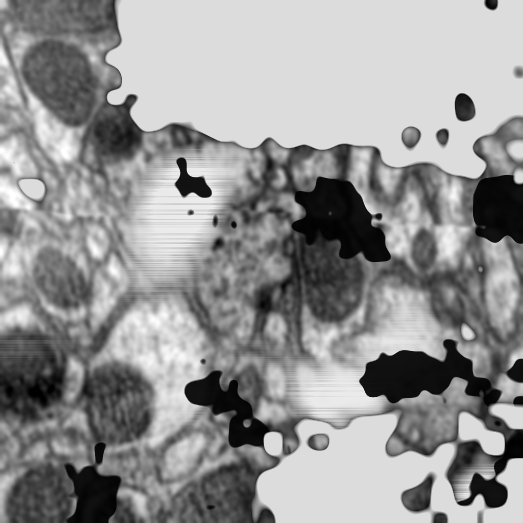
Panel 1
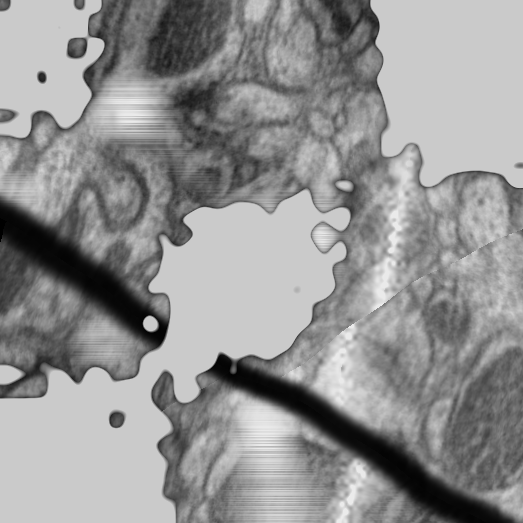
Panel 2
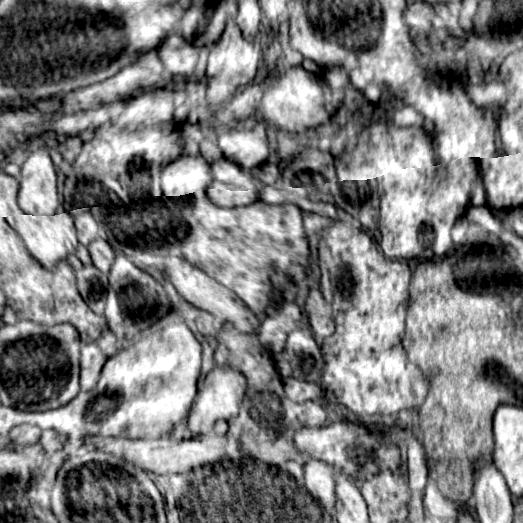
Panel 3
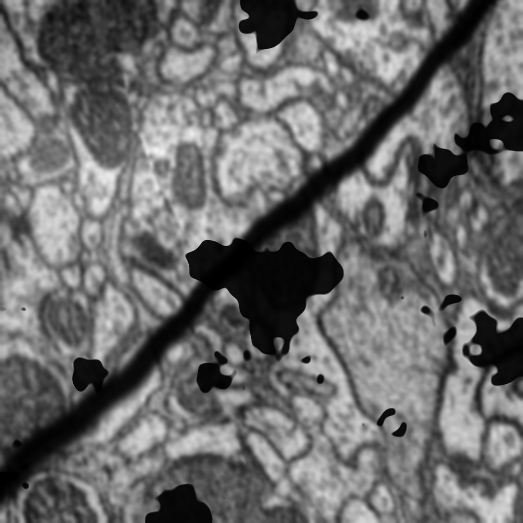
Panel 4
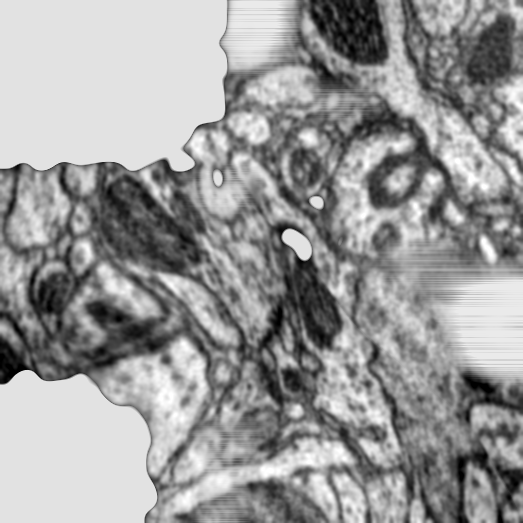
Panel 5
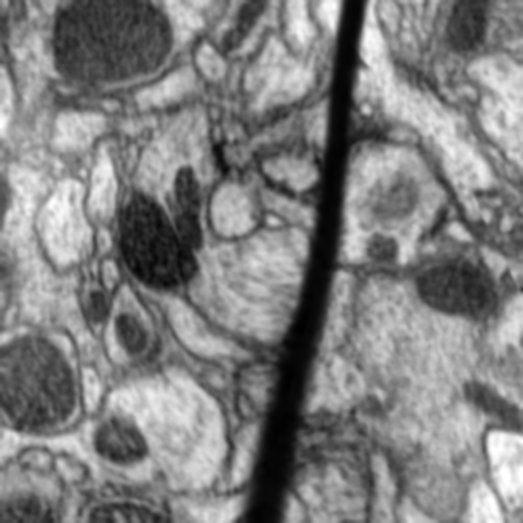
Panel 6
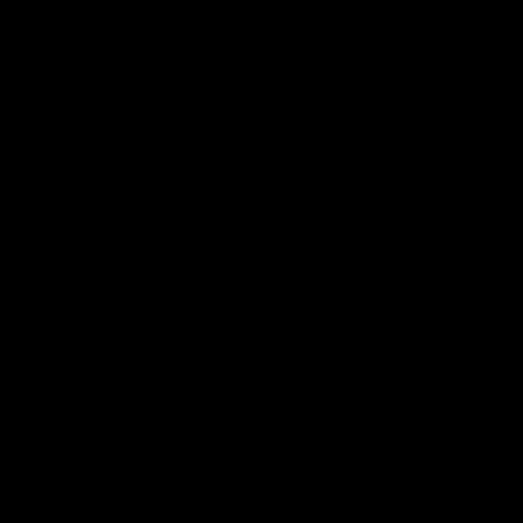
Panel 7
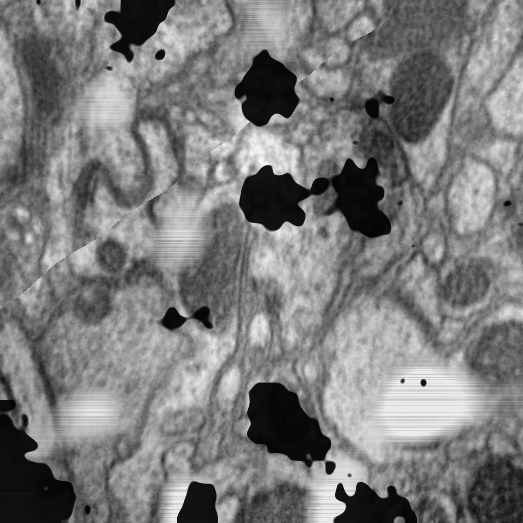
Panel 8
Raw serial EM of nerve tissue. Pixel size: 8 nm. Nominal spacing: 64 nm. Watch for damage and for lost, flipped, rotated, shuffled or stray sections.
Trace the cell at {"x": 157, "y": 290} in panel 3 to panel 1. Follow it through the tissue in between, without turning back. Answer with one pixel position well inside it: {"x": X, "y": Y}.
{"x": 111, "y": 283}

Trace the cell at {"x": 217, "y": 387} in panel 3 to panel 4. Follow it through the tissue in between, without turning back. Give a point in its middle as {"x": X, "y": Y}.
{"x": 151, "y": 431}

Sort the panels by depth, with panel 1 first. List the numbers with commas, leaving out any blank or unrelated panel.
1, 8, 4, 2, 5, 6, 3

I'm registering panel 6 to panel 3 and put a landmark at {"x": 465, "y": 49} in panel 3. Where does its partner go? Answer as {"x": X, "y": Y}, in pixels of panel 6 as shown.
{"x": 429, "y": 52}

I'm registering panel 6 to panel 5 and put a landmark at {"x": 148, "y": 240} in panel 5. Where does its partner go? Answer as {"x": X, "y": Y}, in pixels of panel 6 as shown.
{"x": 152, "y": 258}

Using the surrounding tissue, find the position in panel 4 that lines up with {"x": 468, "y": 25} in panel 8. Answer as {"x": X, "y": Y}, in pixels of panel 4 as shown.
{"x": 46, "y": 53}

